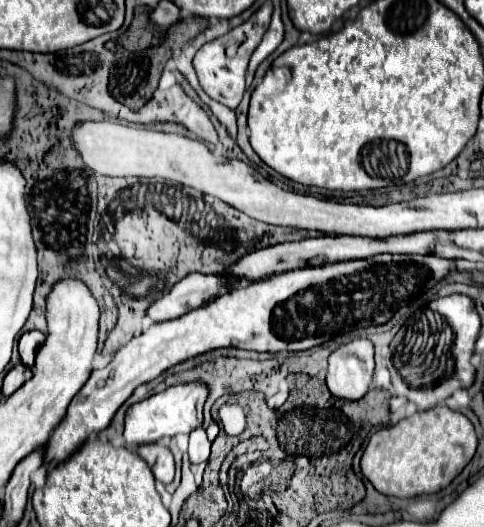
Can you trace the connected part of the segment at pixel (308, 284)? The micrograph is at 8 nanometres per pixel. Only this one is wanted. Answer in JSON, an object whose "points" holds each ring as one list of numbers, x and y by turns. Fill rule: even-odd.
{"points":[[380,254,370,256,364,260,346,260,340,264,324,264,324,266,308,266,298,268,292,272,280,272,276,276,268,276,264,280,248,282,236,286,236,290,230,290,222,296,216,296,206,306,196,308,176,320,166,320,152,324,146,332,132,338,128,344,124,344,118,352,114,352,112,360,100,368,94,370,88,378,88,382,82,386,82,390,72,398,68,412,64,420,56,426,54,434,50,436,46,450,44,450,44,464,50,462,64,462,70,452,76,452,80,444,84,444,92,432,100,432,110,426,116,410,132,396,132,392,146,382,156,380,162,372,168,368,190,360,194,356,200,356,204,352,216,350,216,348,242,348,242,350,254,350,254,352,302,352,310,350,314,346,320,346,328,340,332,340,338,334,356,328,368,328,388,322,398,308,402,308,410,300,412,290,426,290,428,286,448,278,454,270,458,270,456,260,444,260,438,256,408,256,408,254]]}

